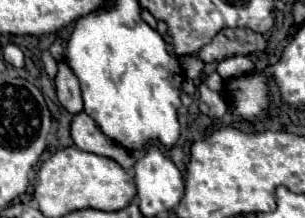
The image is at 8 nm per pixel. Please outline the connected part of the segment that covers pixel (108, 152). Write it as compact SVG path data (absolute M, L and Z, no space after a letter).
M79 112L73 116L71 122L71 138L75 142L77 148L85 150L85 152L93 152L99 156L107 156L111 160L115 160L117 164L121 164L125 170L131 170L135 164L135 158L129 150L125 150L123 146L115 144L113 140L109 140L99 126L95 124L95 120L91 116L87 116L85 112Z

